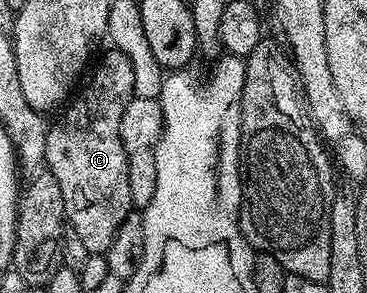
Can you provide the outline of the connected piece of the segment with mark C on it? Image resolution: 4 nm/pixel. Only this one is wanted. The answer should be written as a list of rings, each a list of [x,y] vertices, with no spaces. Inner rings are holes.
[[[108,48],[98,58],[95,59],[96,67],[94,62],[86,77],[79,83],[78,89],[71,95],[70,101],[59,111],[60,119],[49,125],[44,153],[47,173],[52,174],[62,187],[62,204],[67,225],[78,232],[78,240],[86,244],[89,254],[104,254],[108,251],[122,220],[126,220],[133,209],[128,175],[129,151],[124,149],[120,129],[122,112],[126,112],[126,104],[134,97],[134,68],[130,68],[130,60],[126,60],[124,53],[115,48]]]

